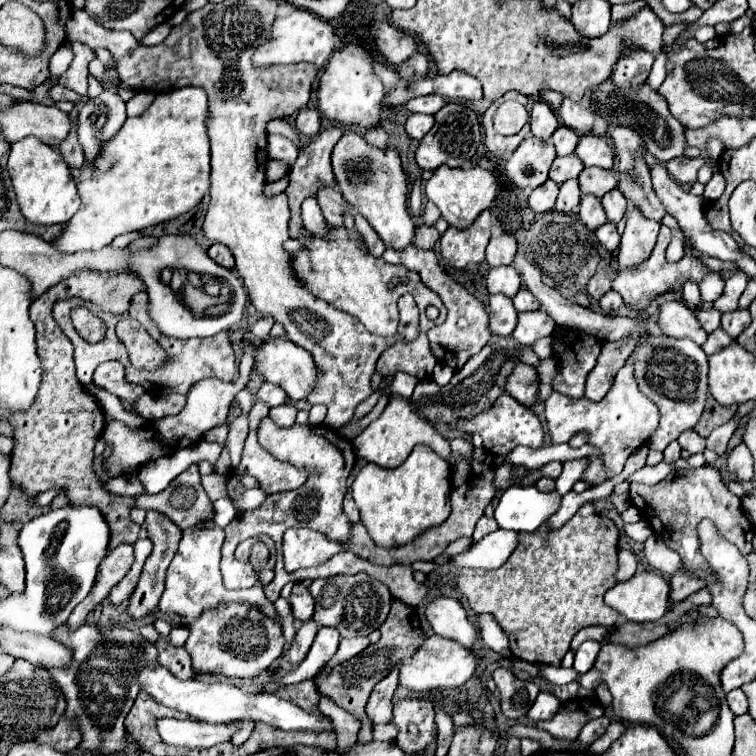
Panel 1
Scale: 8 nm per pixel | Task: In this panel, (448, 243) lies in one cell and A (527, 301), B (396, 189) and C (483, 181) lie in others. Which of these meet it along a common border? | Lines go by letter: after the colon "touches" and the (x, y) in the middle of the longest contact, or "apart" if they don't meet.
A: apart
B: apart
C: touches (471, 223)

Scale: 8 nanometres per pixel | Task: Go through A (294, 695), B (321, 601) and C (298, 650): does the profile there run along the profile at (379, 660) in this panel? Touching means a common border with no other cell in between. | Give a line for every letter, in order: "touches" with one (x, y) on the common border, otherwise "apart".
A: touches (315, 687)
B: touches (387, 615)
C: apart

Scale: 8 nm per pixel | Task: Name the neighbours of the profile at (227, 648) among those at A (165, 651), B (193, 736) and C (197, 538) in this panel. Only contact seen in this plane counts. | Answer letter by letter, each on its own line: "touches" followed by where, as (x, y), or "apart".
A: touches (190, 659)
B: apart
C: touches (233, 601)

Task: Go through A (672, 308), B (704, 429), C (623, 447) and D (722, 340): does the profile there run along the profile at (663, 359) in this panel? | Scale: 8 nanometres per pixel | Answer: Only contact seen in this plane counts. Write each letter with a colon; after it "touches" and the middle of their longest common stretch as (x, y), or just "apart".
A: touches (679, 337)
B: touches (702, 412)
C: touches (646, 397)
D: touches (703, 351)

